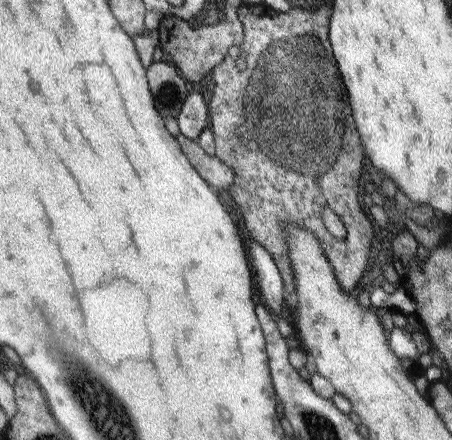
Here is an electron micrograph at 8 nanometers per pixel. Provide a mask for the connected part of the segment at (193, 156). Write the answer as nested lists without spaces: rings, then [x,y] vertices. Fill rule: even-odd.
[[[178,134],[175,137],[190,164],[215,191],[228,189],[234,182],[234,171],[216,156],[208,156],[197,143]]]

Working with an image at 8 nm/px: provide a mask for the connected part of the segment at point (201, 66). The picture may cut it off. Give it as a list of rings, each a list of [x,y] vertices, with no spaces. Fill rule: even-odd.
[[[166,14],[160,20],[157,29],[159,32],[158,44],[165,53],[166,59],[177,67],[184,78],[192,82],[200,81],[210,73],[216,65],[224,60],[228,49],[242,45],[244,38],[244,27],[236,16],[226,18],[220,24],[192,28],[178,16]]]

